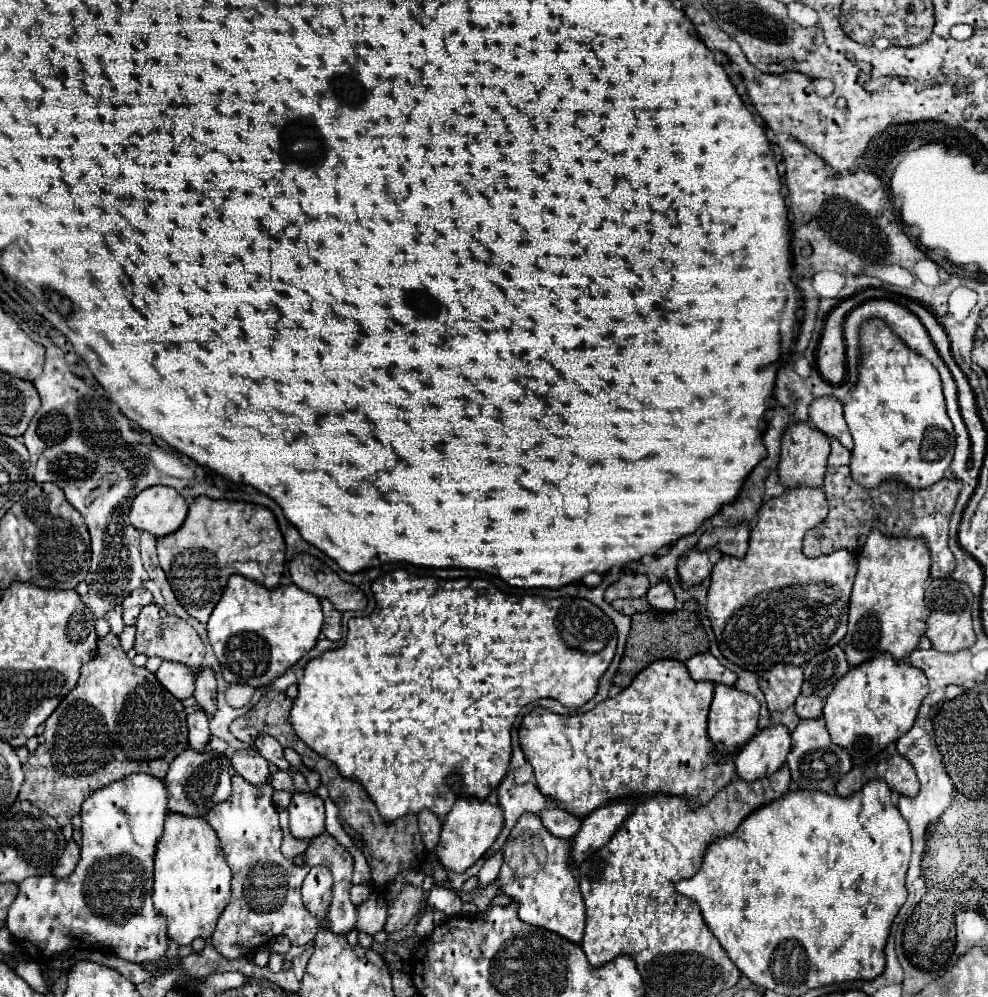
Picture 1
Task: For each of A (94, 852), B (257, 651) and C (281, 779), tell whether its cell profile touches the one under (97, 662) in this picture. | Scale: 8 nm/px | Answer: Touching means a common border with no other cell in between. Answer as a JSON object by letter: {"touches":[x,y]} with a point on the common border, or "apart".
{"A":{"touches":[120,780]},"B":"apart","C":"apart"}

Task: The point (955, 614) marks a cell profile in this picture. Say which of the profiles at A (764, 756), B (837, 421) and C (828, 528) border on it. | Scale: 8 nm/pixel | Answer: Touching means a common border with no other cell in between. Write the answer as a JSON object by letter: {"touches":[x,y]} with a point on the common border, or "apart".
{"A":"apart","B":"apart","C":{"touches":[941,577]}}

